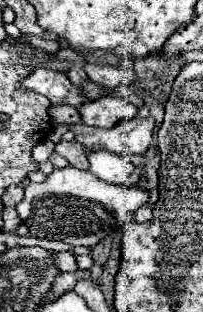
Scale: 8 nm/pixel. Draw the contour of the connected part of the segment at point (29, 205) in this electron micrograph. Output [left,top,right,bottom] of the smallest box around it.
[17,167,149,247]

